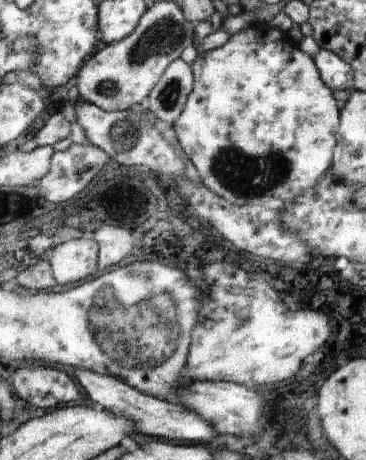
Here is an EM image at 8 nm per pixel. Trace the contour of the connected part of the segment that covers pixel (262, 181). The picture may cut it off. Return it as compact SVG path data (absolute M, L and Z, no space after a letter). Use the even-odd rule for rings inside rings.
M240 30L240 32L230 35L224 46L197 54L191 66L194 77L192 90L187 96L180 116L172 123L172 126L183 153L192 161L200 180L212 192L217 193L218 196L233 205L253 205L280 211L286 203L292 203L302 192L316 186L328 174L328 170L333 164L333 150L336 146L336 138L332 138L332 134L336 134L336 130L338 130L338 120L340 120L338 112L340 110L336 106L336 100L334 100L330 88L322 80L321 74L318 74L318 68L314 66L315 60L312 60L308 54L304 54L294 44L286 42L285 38L278 39L278 42L266 42L260 38L260 34L256 34L256 30L249 30L252 34L246 34L246 31Z

